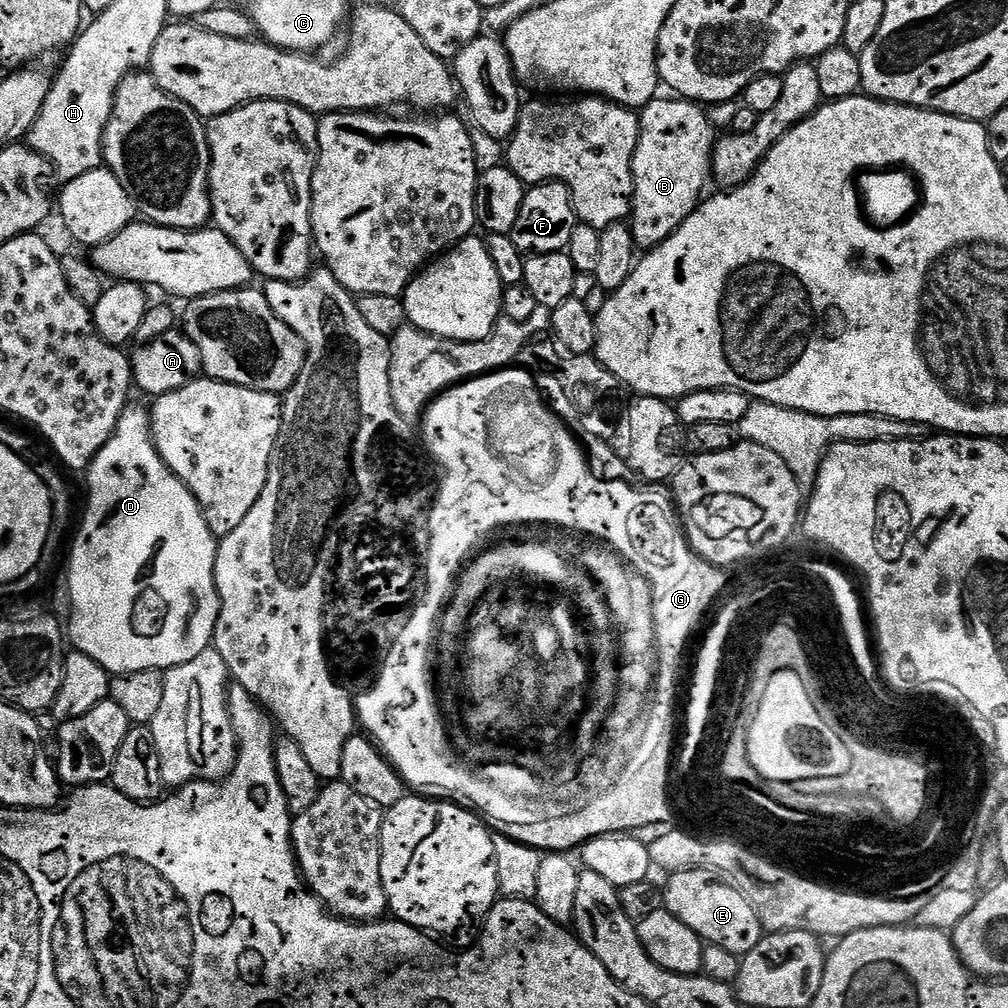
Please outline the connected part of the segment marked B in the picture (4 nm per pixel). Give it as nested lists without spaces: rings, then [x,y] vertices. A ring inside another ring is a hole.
[[[671,99],[651,100],[639,113],[640,137],[632,159],[630,227],[640,250],[658,247],[680,229],[682,222],[700,207],[704,187],[712,176],[712,150],[718,132],[712,129],[711,118],[691,100]]]

